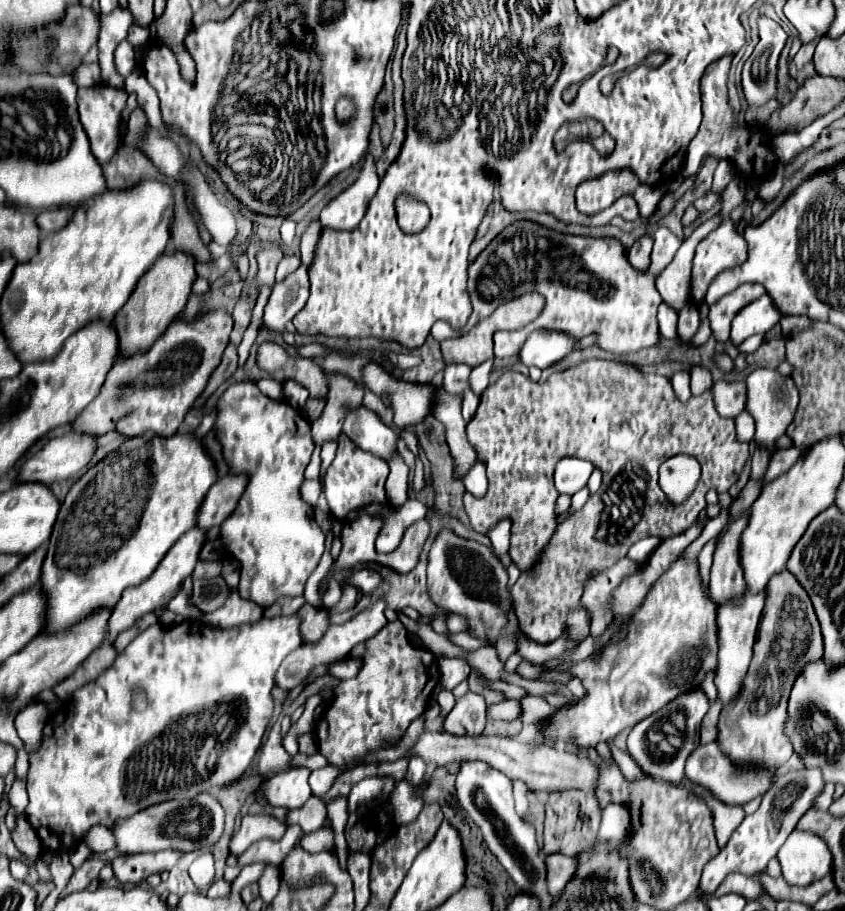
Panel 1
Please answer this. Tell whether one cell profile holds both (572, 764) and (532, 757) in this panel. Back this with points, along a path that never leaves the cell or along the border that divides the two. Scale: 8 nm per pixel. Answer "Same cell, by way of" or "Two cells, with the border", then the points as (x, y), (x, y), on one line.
Same cell, by way of (552, 760)

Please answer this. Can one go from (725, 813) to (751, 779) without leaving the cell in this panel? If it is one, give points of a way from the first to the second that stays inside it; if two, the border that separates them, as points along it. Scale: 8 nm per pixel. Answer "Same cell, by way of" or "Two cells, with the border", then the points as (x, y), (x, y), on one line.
Two cells, with the border (685, 777), (689, 778), (691, 782), (705, 786), (719, 800), (727, 804), (742, 805)

